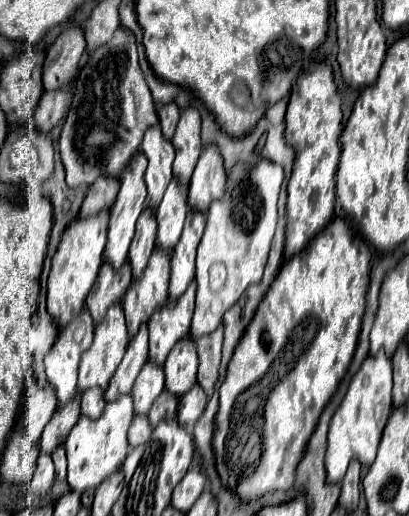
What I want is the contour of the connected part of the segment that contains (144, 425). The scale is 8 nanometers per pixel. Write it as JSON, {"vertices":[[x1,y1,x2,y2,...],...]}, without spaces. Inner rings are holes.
{"vertices":[[136,415,134,421,130,423,130,429,128,429,128,443,130,443,130,447,138,447,138,445,146,443,150,433,152,433,152,427,150,427,148,419,144,415]]}

